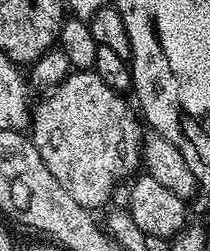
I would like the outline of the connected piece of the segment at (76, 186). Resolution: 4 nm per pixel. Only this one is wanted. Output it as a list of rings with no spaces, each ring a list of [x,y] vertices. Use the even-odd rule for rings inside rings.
[[[73,71],[41,97],[44,98],[37,105],[35,102],[30,113],[30,136],[34,147],[38,147],[38,155],[42,155],[42,163],[70,191],[74,203],[89,211],[96,211],[99,205],[107,206],[116,185],[127,182],[141,168],[141,118],[121,94],[98,79],[95,71]]]

